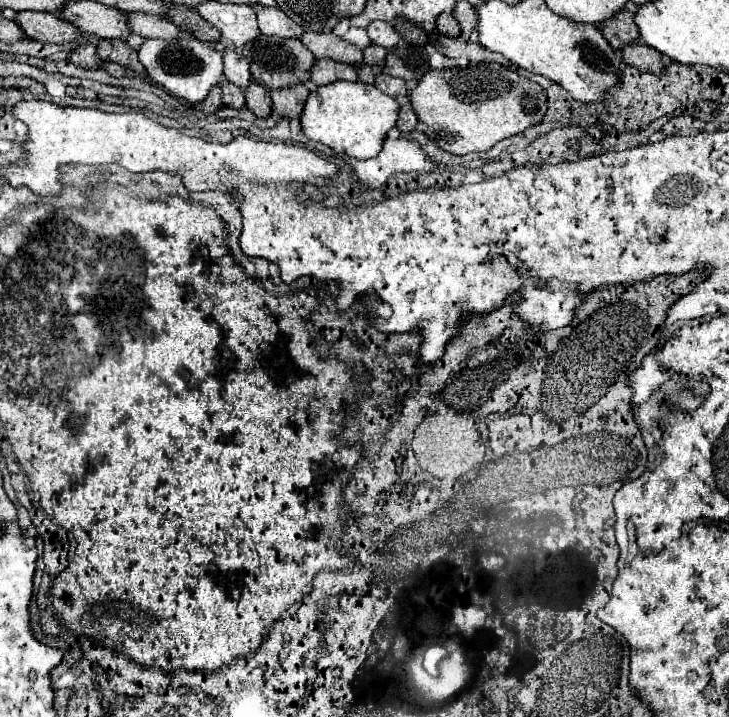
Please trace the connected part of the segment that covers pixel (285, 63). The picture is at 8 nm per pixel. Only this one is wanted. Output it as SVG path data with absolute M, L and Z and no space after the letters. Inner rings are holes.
M260 34L252 42L244 44L242 52L250 62L250 72L256 82L260 82L264 88L288 88L298 82L304 82L310 78L310 66L314 64L314 56L310 50L300 42L300 38L276 38L276 36L264 36Z

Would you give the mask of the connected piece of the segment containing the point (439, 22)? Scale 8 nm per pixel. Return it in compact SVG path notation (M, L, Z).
M440 14L440 18L436 18L436 30L446 36L460 36L460 26L452 14Z

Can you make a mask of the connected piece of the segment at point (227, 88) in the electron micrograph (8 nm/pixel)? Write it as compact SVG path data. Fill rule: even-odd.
M228 80L220 82L220 88L224 92L224 98L222 98L224 106L230 106L230 108L242 108L244 106L244 102L246 102L244 90L240 90L238 86L232 86L232 82L228 82Z

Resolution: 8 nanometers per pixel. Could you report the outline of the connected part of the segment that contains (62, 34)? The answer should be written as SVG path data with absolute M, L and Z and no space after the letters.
M22 10L22 12L16 12L14 22L22 26L26 38L32 38L32 40L60 44L60 42L68 42L84 36L82 32L78 32L76 26L72 26L70 22L62 20L58 14L52 14L52 12Z

